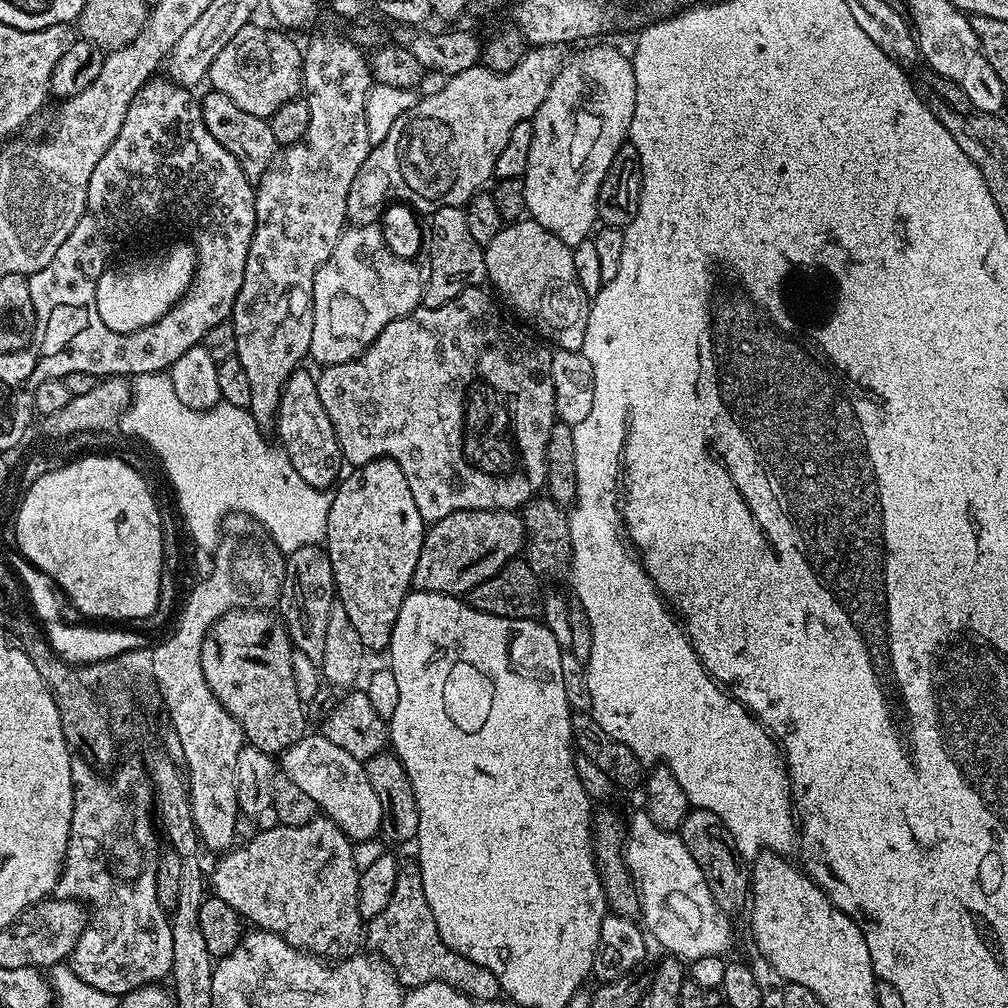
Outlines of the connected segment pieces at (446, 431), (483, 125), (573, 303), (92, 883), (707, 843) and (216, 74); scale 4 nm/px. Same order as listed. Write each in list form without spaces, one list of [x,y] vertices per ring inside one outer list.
[[[483,287],[468,288],[442,306],[421,306],[409,315],[399,316],[381,330],[378,338],[374,338],[374,342],[357,360],[345,364],[329,364],[323,369],[322,399],[340,443],[341,457],[347,463],[349,460],[349,465],[352,466],[369,464],[385,458],[393,460],[402,470],[402,474],[406,474],[410,495],[414,497],[414,506],[418,506],[418,514],[422,514],[425,522],[441,520],[458,510],[520,510],[539,488],[541,491],[545,487],[548,478],[546,446],[550,442],[550,430],[558,422],[554,382],[550,374],[552,352],[544,349],[545,345],[535,335],[525,331],[519,323],[511,324],[496,309],[497,301],[492,301],[484,291]]]
[[[556,46],[533,47],[522,58],[522,62],[518,62],[518,66],[514,66],[514,70],[509,72],[491,72],[489,68],[475,66],[456,76],[447,77],[452,88],[470,94],[470,98],[464,100],[466,112],[462,112],[462,118],[452,120],[458,140],[458,152],[461,154],[461,173],[456,175],[452,194],[448,194],[448,206],[458,208],[467,205],[467,200],[488,179],[493,179],[494,162],[498,162],[498,154],[502,154],[502,149],[506,147],[510,130],[514,130],[518,122],[531,120],[535,116],[554,78],[560,73],[566,60],[566,56],[560,52],[563,51]]]
[[[530,218],[508,222],[503,227],[484,248],[488,280],[500,291],[499,299],[504,299],[529,329],[537,328],[532,330],[545,341],[553,340],[557,349],[581,351],[590,297],[578,286],[572,248]]]
[[[83,758],[73,759],[70,774],[74,810],[64,864],[60,867],[54,896],[58,900],[74,900],[92,907],[92,913],[87,913],[84,929],[70,957],[70,965],[76,971],[75,977],[95,990],[121,997],[144,984],[163,981],[163,976],[165,979],[171,973],[174,958],[172,928],[159,902],[148,900],[152,891],[157,890],[158,880],[144,880],[144,884],[140,884],[140,852],[136,852],[136,844],[132,844],[132,836],[128,836],[128,828],[124,828],[124,812],[120,812],[120,804],[116,804],[116,800],[108,796],[108,788],[100,784],[104,776]]]
[[[689,807],[678,833],[691,857],[698,864],[698,868],[702,870],[706,885],[710,888],[710,894],[713,895],[714,902],[720,910],[727,914],[735,914],[734,912],[740,912],[743,908],[745,911],[750,900],[750,876],[732,844],[732,839],[728,837],[728,831],[722,826],[718,814]]]
[[[249,26],[238,30],[238,34],[234,34],[234,38],[230,38],[230,42],[226,42],[226,46],[222,46],[220,53],[212,57],[212,65],[208,67],[206,80],[215,91],[226,94],[226,97],[230,98],[230,101],[234,102],[234,106],[241,111],[269,118],[284,103],[289,103],[301,95],[304,62],[301,49],[296,49],[295,42],[288,37],[291,35],[280,30],[271,32],[268,28],[256,27]]]

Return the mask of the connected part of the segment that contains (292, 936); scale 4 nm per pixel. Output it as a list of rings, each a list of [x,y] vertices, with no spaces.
[[[320,814],[316,819],[306,822],[302,826],[275,826],[276,828],[268,828],[265,832],[260,832],[245,848],[239,846],[233,847],[231,850],[225,851],[219,857],[220,860],[216,864],[216,869],[210,872],[210,888],[218,899],[226,902],[236,911],[237,915],[245,921],[253,920],[257,929],[265,932],[273,932],[275,936],[281,936],[283,940],[290,946],[300,949],[302,952],[310,952],[313,956],[327,958],[329,961],[335,962],[341,958],[347,958],[357,951],[356,948],[362,944],[362,933],[365,931],[366,924],[362,919],[358,910],[358,878],[360,877],[360,869],[356,866],[356,859],[352,853],[354,847],[353,841],[348,839],[348,835],[340,829],[339,826],[329,820],[327,816]]]

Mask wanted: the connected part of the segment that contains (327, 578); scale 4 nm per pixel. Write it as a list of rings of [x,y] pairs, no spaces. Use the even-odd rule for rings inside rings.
[[[311,544],[290,552],[285,562],[284,579],[280,582],[278,612],[289,638],[292,639],[293,649],[306,654],[306,657],[315,662],[320,662],[323,658],[326,622],[329,621],[331,606],[335,600],[336,583],[327,547]]]

